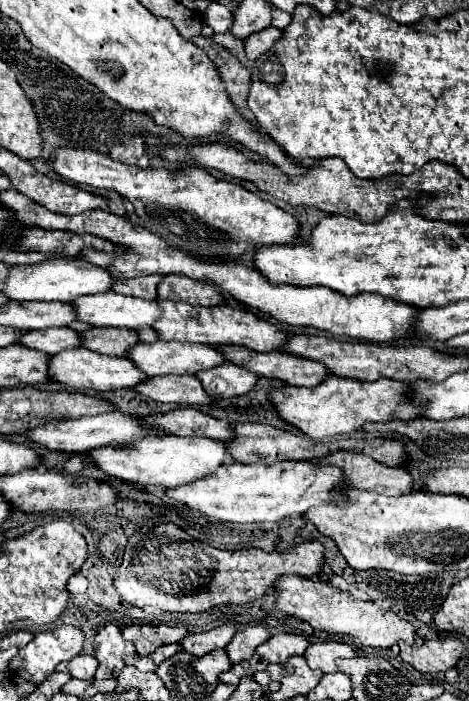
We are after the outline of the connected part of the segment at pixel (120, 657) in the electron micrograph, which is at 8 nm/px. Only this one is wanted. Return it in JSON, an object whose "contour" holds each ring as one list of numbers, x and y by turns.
{"contour":[[108,624,96,636,96,660,100,662,96,670,96,680,118,678,118,672,124,668,124,656,136,656,134,642,122,638,122,628,118,624]]}

